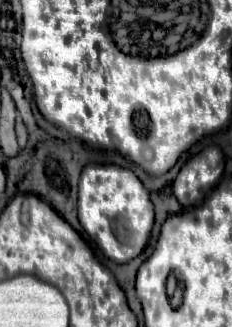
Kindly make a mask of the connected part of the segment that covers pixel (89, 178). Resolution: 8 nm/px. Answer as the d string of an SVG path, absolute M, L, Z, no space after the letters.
M89 163L83 167L77 213L79 223L87 235L91 235L91 241L95 241L97 247L117 263L127 263L137 257L153 229L153 203L147 189L131 169L119 165Z

